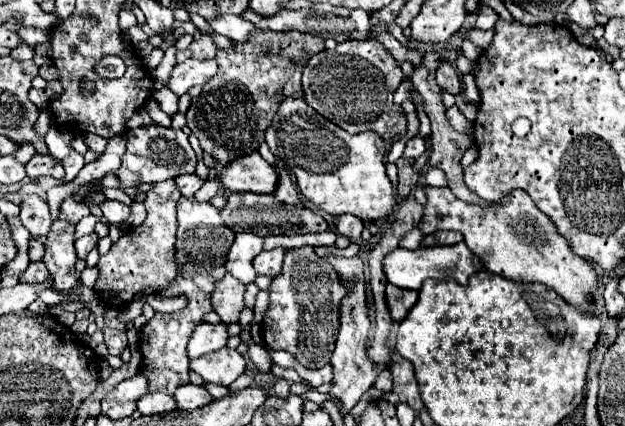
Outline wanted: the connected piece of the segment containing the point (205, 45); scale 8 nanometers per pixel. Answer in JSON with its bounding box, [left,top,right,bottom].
[177,35,215,63]

